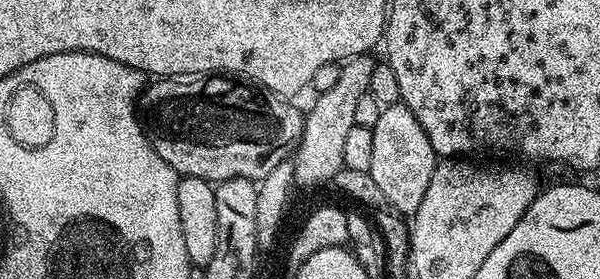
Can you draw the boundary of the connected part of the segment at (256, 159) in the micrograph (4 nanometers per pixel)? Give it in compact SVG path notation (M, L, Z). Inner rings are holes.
M164 76L159 80L152 80L145 85L138 99L138 117L140 125L144 128L144 135L150 140L150 144L154 148L154 152L158 152L158 156L162 156L162 160L166 160L166 164L170 164L170 168L176 170L177 175L189 178L190 176L198 176L202 180L210 183L225 182L226 180L234 180L235 178L250 178L259 180L269 175L278 164L282 164L293 153L294 147L299 143L302 132L304 131L304 115L303 109L299 110L295 106L295 101L289 100L287 97L274 93L272 90L265 90L255 84L249 84L244 80L233 80L228 76L208 76L195 86L195 81L180 80L175 77Z

